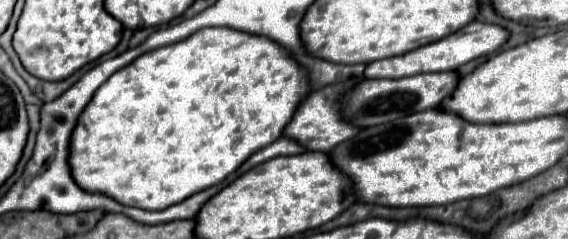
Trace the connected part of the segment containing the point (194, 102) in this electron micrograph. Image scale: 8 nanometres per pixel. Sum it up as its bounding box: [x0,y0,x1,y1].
[69,27,305,209]

